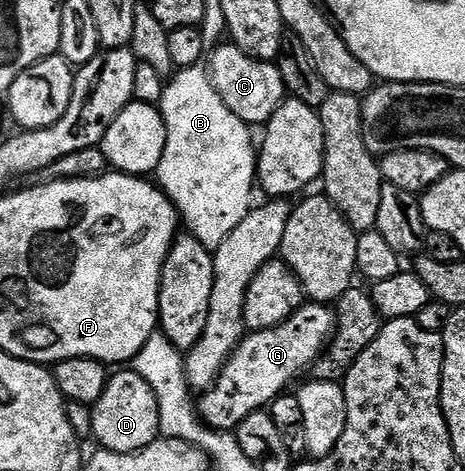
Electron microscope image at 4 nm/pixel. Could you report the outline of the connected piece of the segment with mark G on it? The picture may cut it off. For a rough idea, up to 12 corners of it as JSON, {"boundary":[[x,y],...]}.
{"boundary":[[308,302],[248,332],[203,389],[199,419],[232,432],[311,369],[335,311]]}

